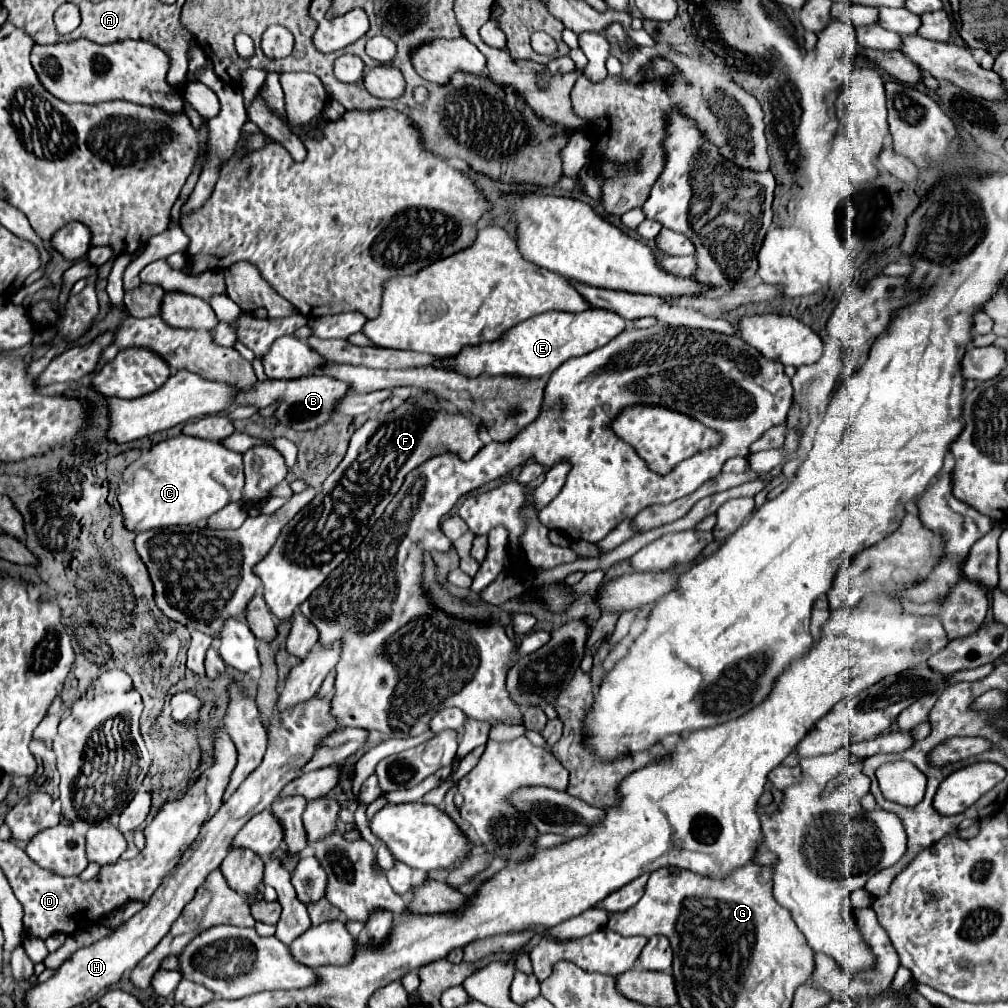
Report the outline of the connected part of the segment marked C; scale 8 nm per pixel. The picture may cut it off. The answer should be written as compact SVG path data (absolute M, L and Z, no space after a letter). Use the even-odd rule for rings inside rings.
M179 435L143 451L143 455L123 471L117 495L125 515L125 527L141 533L155 527L195 525L225 505L241 501L243 483L241 453L227 449L219 441Z

